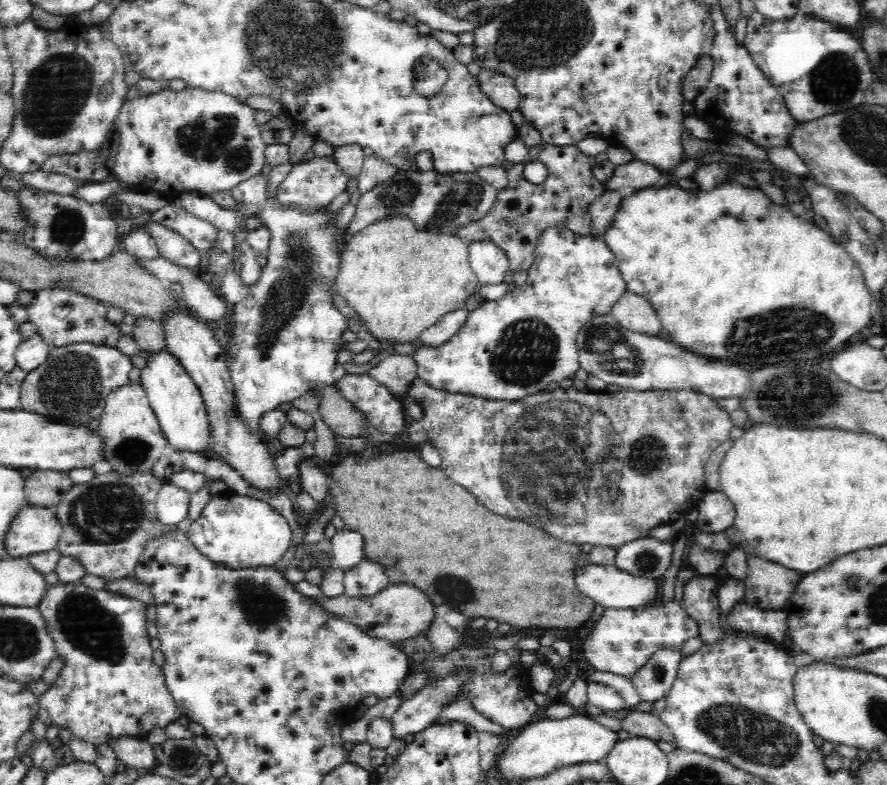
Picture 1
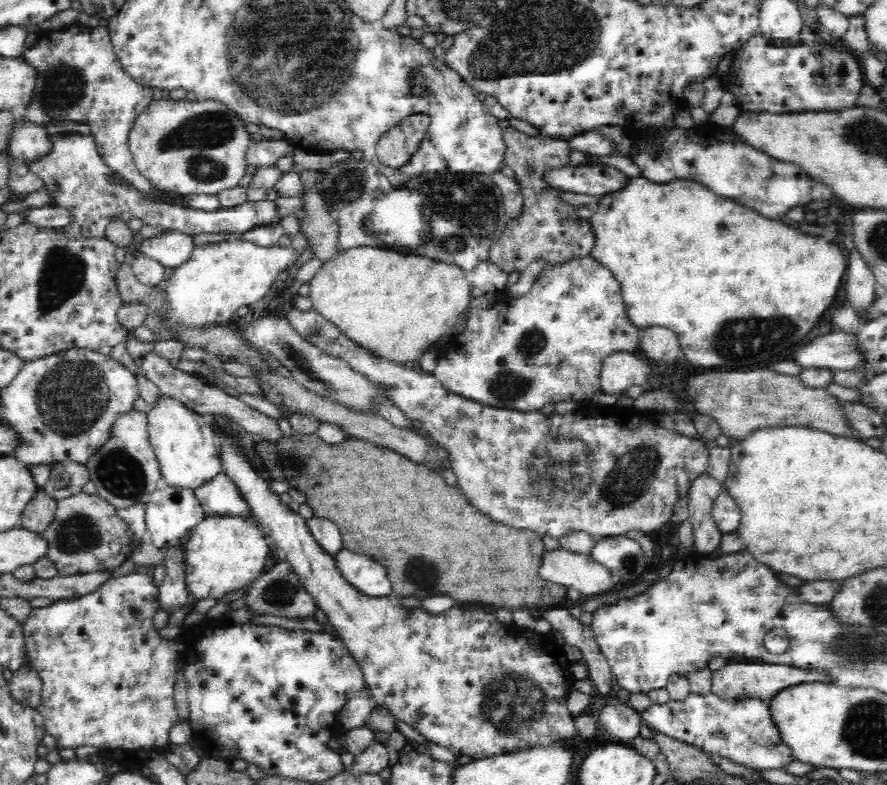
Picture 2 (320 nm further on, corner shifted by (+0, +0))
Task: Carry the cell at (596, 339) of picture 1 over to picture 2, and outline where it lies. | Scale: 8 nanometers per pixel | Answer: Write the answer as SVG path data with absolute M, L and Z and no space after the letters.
M616 351L603 360L600 375L600 392L607 395L626 395L627 390L636 384L644 384L652 368L646 360L638 358L630 351Z

